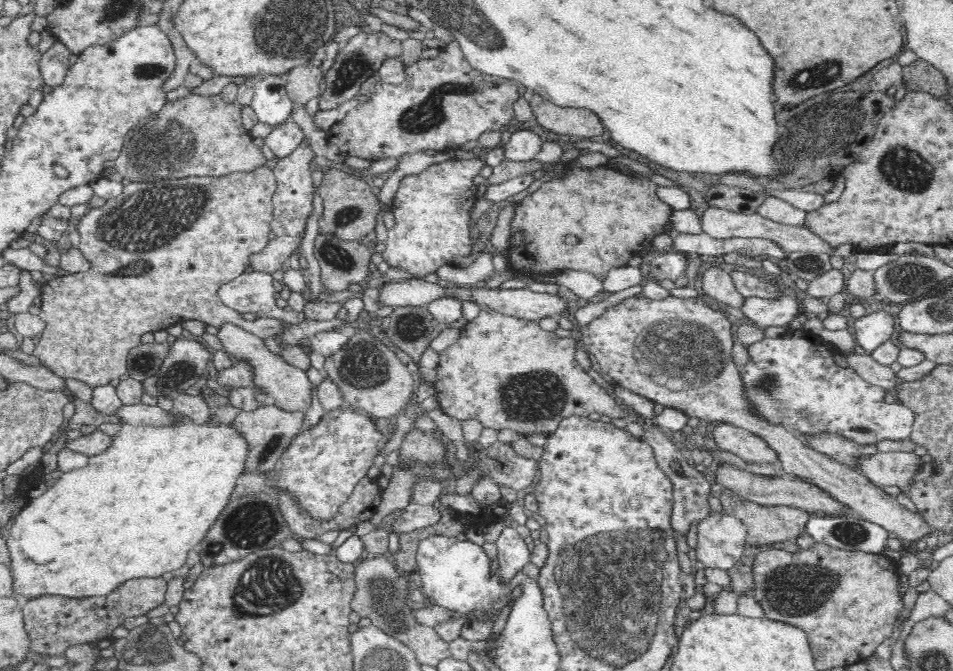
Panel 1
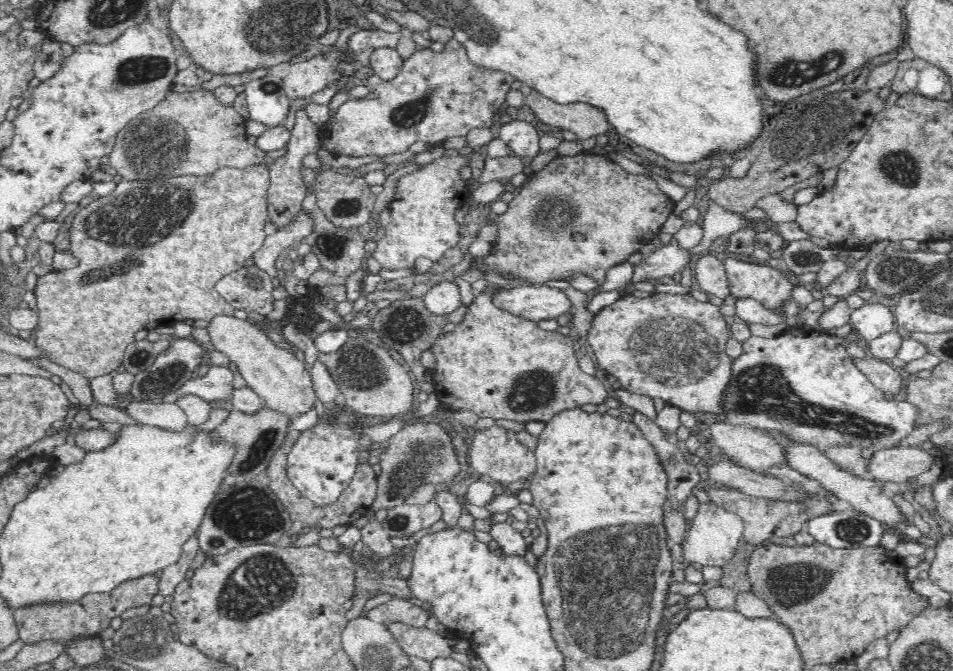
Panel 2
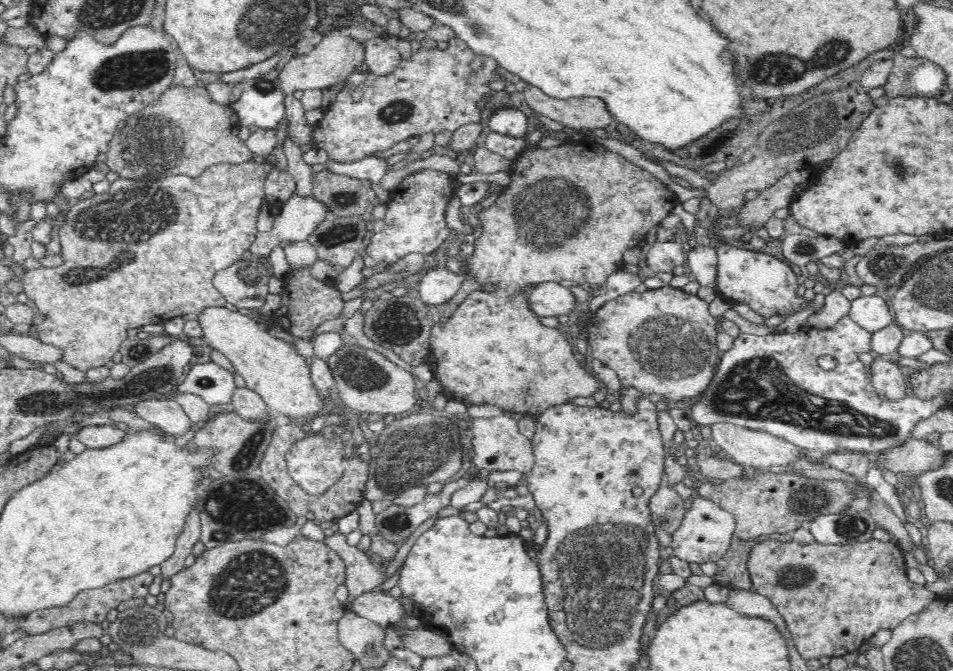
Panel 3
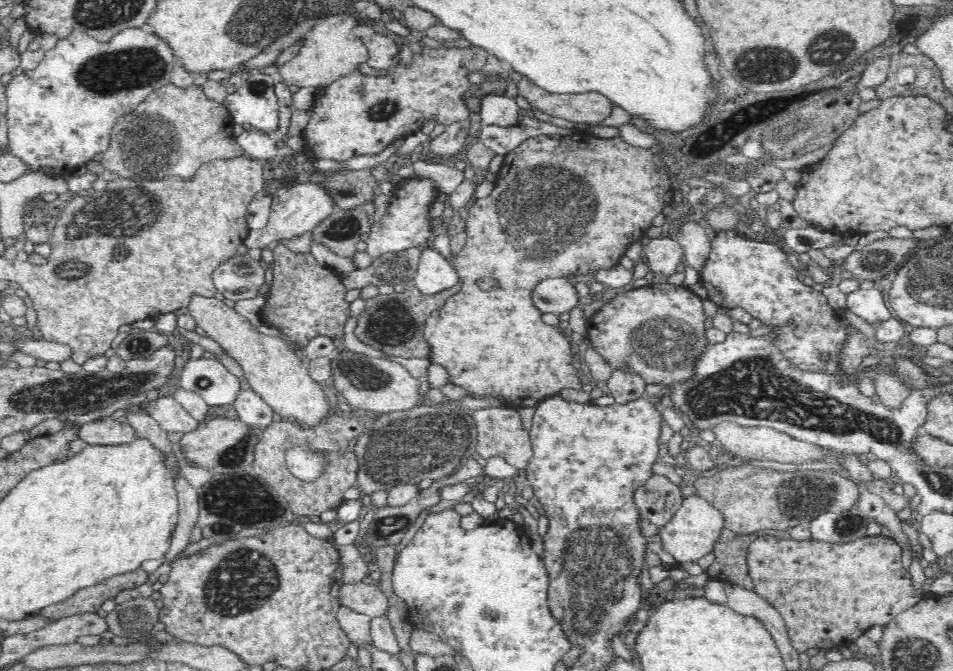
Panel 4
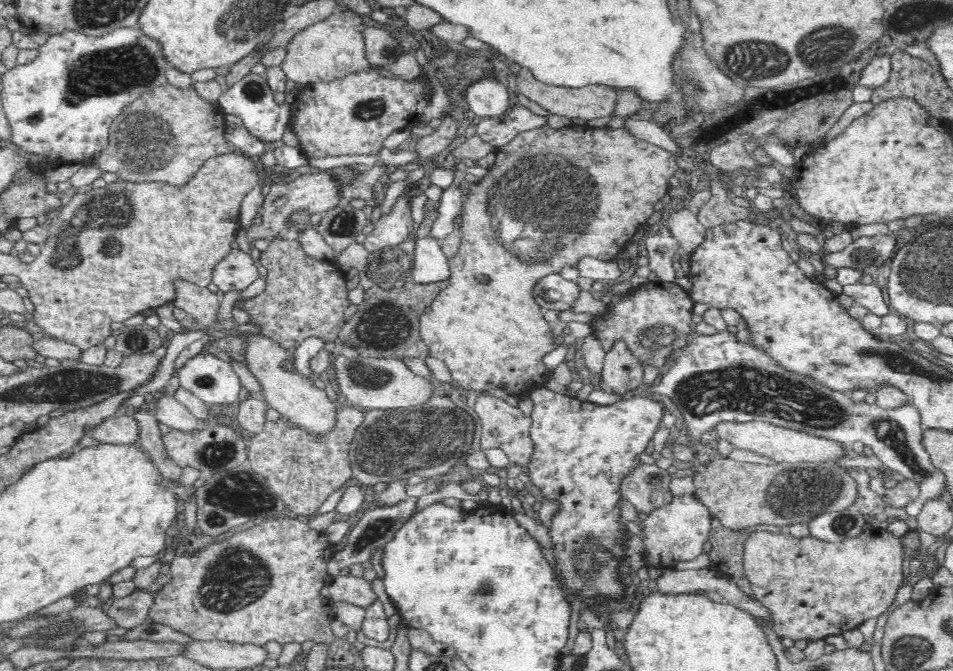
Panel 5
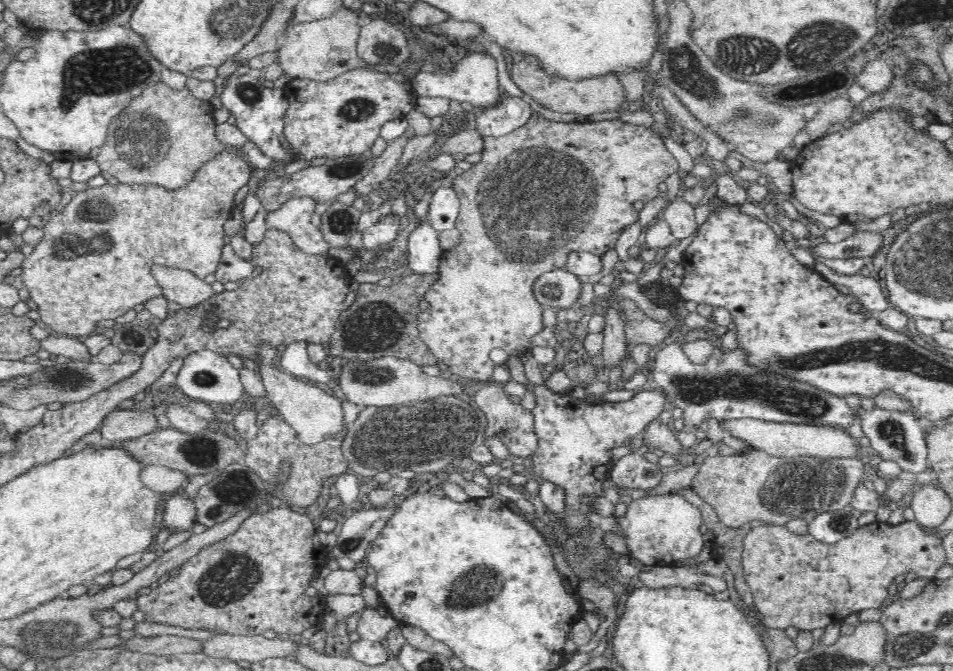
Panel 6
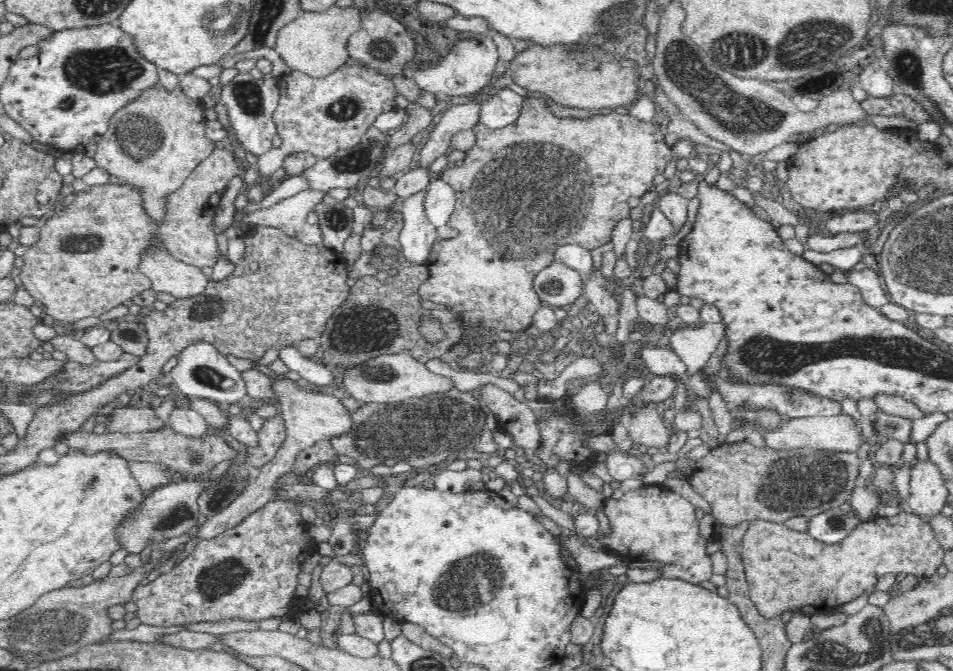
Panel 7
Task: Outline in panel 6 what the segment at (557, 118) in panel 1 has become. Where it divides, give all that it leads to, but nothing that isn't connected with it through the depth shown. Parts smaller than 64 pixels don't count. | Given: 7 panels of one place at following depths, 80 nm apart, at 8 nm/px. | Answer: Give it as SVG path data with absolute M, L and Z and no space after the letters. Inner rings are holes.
M526 54L522 60L512 64L511 79L526 94L527 99L533 99L552 111L561 113L576 113L590 118L610 115L620 110L620 105L626 102L626 92L620 82L619 72L592 76L584 80L571 80L559 74L551 74L543 66L538 55Z

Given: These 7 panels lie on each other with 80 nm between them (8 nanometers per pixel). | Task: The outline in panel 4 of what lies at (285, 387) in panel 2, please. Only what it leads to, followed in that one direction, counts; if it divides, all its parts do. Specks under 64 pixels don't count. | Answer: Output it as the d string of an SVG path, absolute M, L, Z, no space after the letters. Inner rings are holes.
M194 292L185 307L198 327L218 342L228 356L234 357L242 365L246 387L258 393L273 412L283 418L296 420L302 426L314 427L328 422L334 412L326 400L323 386L310 377L307 362L300 357L300 353L290 348L282 339L260 333L248 319L234 311L231 303Z

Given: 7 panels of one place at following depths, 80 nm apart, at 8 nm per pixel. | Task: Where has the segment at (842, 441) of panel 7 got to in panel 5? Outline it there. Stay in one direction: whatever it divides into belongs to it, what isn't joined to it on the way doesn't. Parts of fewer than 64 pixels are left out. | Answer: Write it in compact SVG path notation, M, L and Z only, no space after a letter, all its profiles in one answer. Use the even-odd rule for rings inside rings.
M722 421L715 426L713 434L717 438L727 440L734 448L749 450L779 463L791 465L800 465L808 461L840 460L846 456L846 447L850 447L836 439L762 421Z

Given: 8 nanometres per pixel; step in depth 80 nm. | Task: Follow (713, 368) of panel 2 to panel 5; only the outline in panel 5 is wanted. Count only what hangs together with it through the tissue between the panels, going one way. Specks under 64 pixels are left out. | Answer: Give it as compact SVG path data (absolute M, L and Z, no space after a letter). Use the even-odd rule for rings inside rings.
M647 282L638 286L632 298L620 299L616 304L610 304L603 315L596 315L591 328L604 350L614 339L624 337L628 347L639 358L640 365L652 366L662 372L674 349L684 348L685 355L688 353L690 332L695 331L692 328L695 305L687 292L675 283Z

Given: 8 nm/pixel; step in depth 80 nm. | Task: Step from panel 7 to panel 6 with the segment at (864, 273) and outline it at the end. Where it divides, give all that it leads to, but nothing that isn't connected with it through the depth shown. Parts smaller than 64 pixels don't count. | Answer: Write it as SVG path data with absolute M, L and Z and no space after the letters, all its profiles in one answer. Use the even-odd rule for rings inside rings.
M819 260L815 261L814 270L818 274L822 274L824 280L849 289L852 294L860 299L860 303L866 305L866 309L872 313L889 307L888 300L886 300L886 296L882 292L884 283L872 278L872 276L861 276L859 273L850 274L850 276L838 274Z

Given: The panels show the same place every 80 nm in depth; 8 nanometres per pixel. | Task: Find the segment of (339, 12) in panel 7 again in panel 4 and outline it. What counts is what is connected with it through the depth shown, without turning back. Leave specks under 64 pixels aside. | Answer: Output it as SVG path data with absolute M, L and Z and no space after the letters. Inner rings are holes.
M332 14L323 20L316 22L310 30L310 34L302 40L302 46L298 48L298 54L286 62L278 73L282 83L287 87L312 87L320 88L332 84L342 76L357 72L360 64L367 63L368 52L363 39L354 34L354 27L358 26L356 14Z

